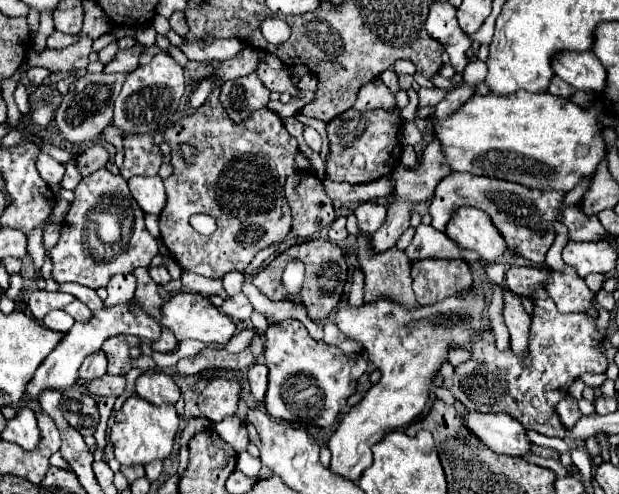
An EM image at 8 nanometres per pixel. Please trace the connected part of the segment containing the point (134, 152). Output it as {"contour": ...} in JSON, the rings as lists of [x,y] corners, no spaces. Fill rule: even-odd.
{"contour":[[[150,134],[124,136],[124,164],[120,174],[130,180],[132,176],[156,176],[162,164],[162,152]]]}

